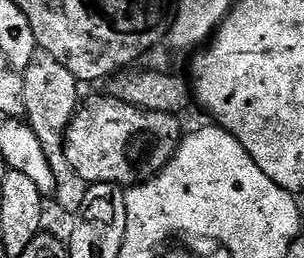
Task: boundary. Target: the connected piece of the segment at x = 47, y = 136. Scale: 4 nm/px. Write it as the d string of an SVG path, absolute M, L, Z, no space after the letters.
M39 49L22 74L25 83L26 122L41 142L42 152L46 153L51 172L54 173L57 185L54 203L57 203L66 214L72 215L71 217L79 216L80 210L84 208L90 184L82 177L78 177L78 173L74 173L74 165L70 165L70 157L66 157L64 138L82 99L81 84L74 77L74 73L66 69L66 65L60 64L54 57L50 57L50 53Z

